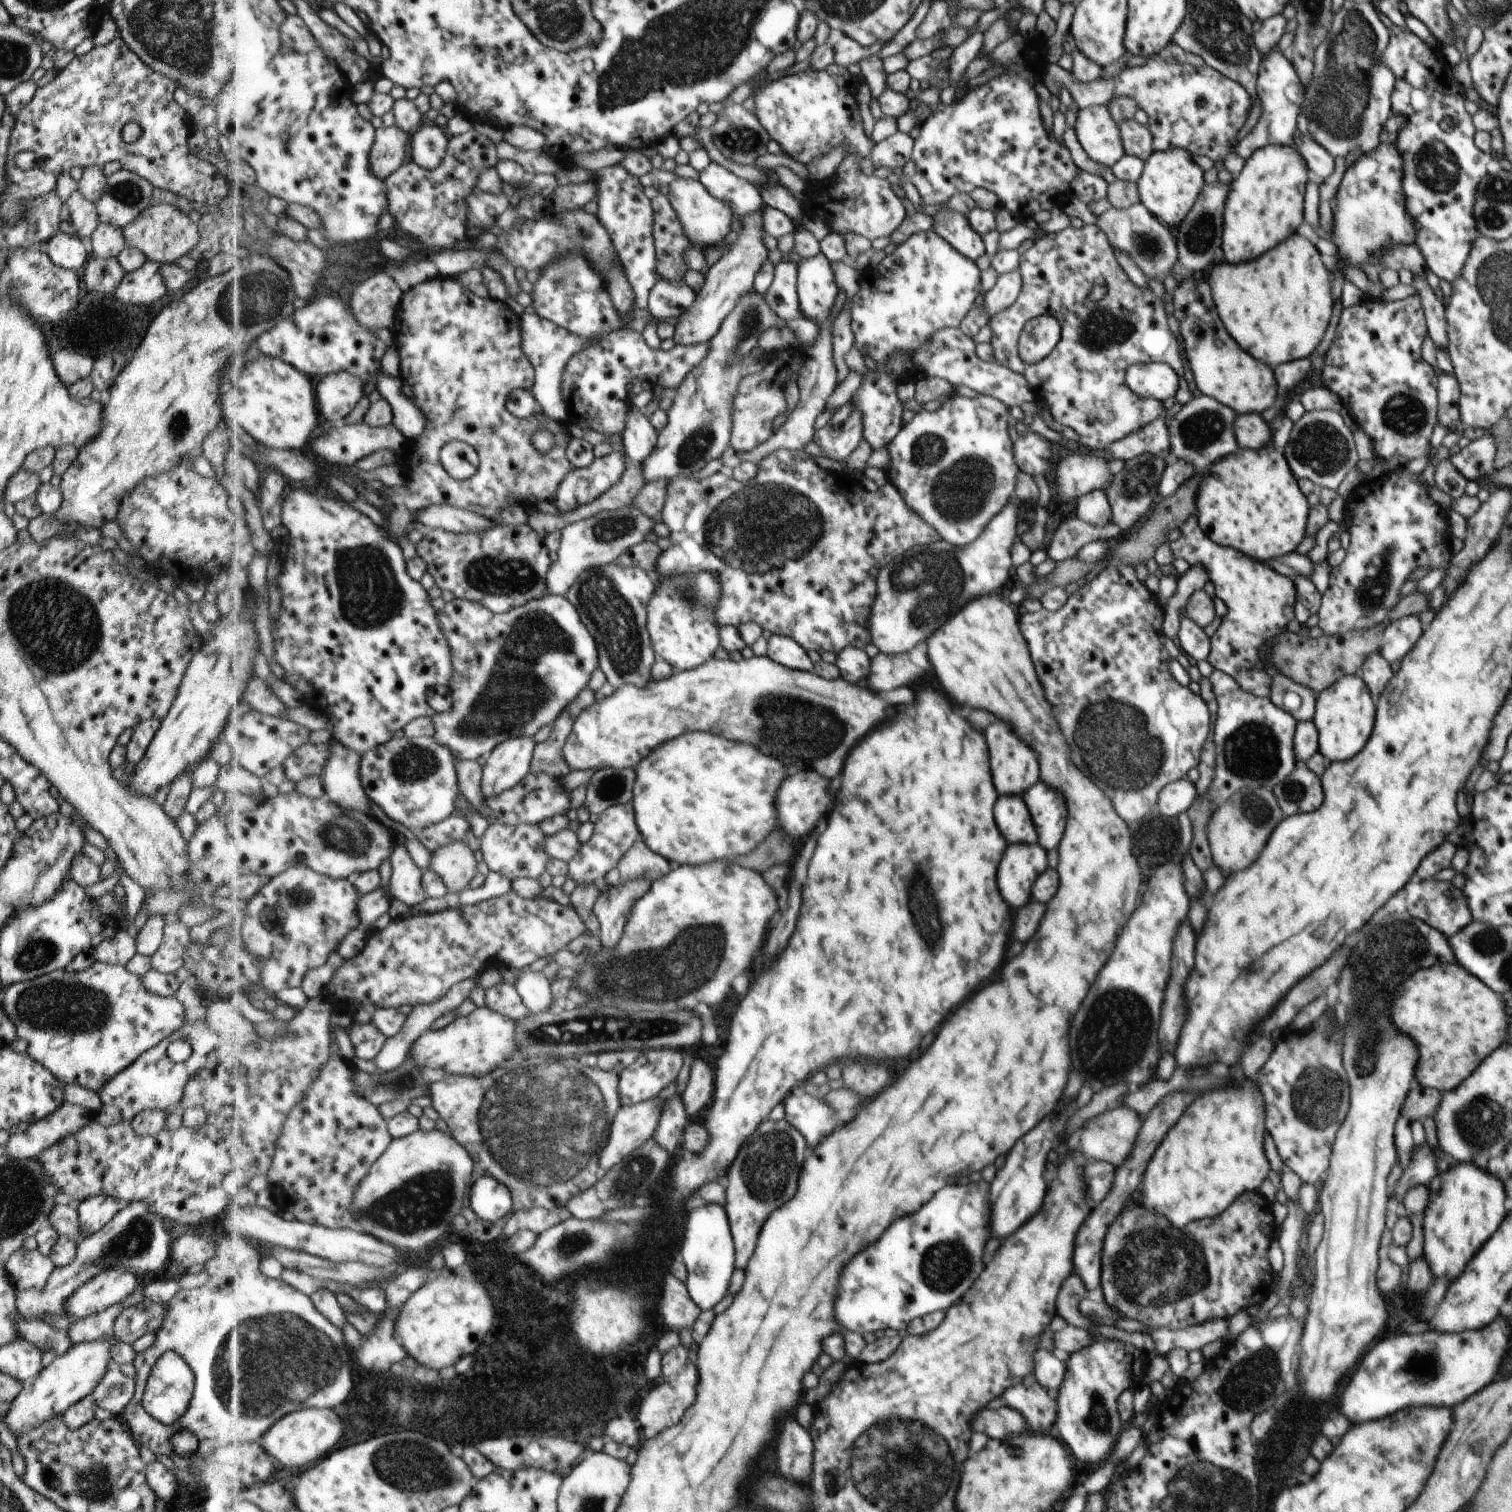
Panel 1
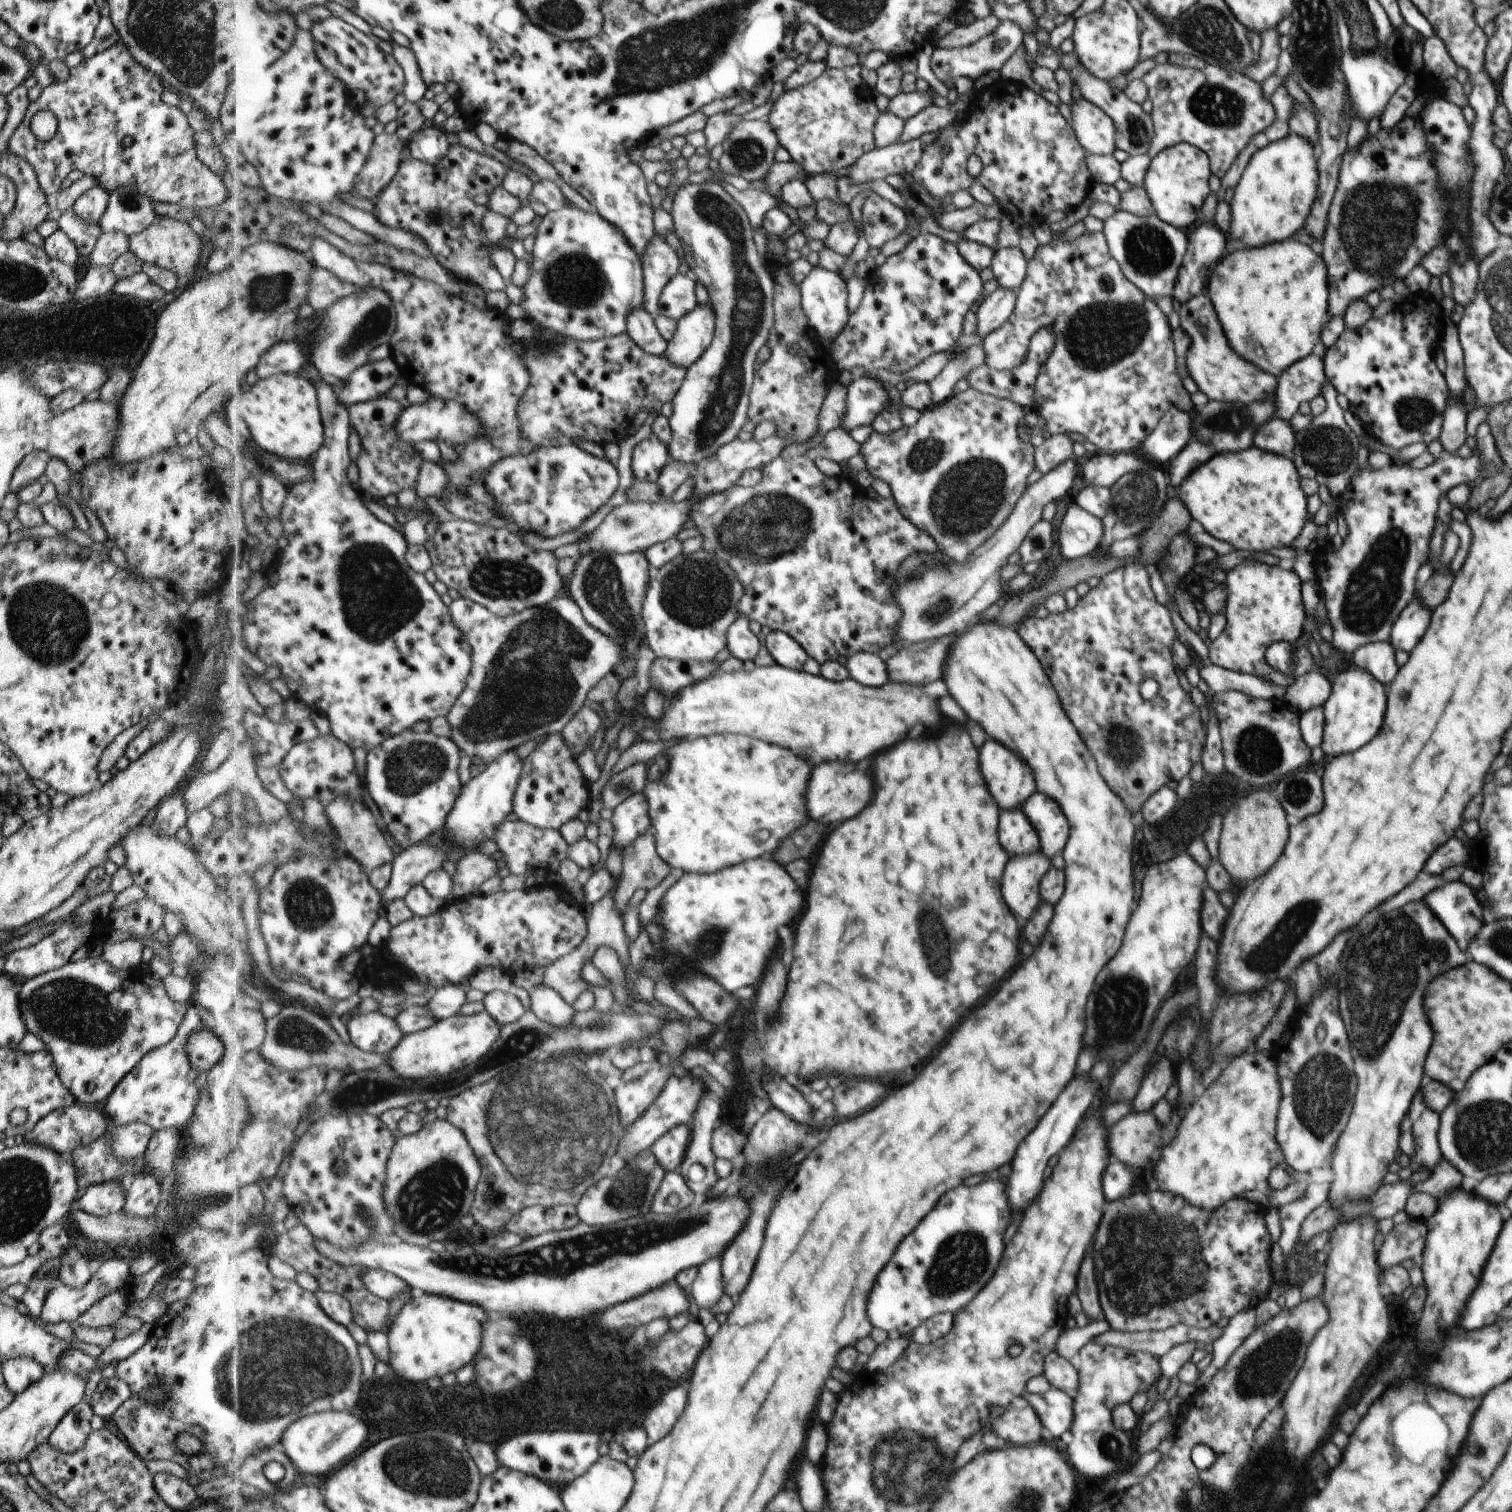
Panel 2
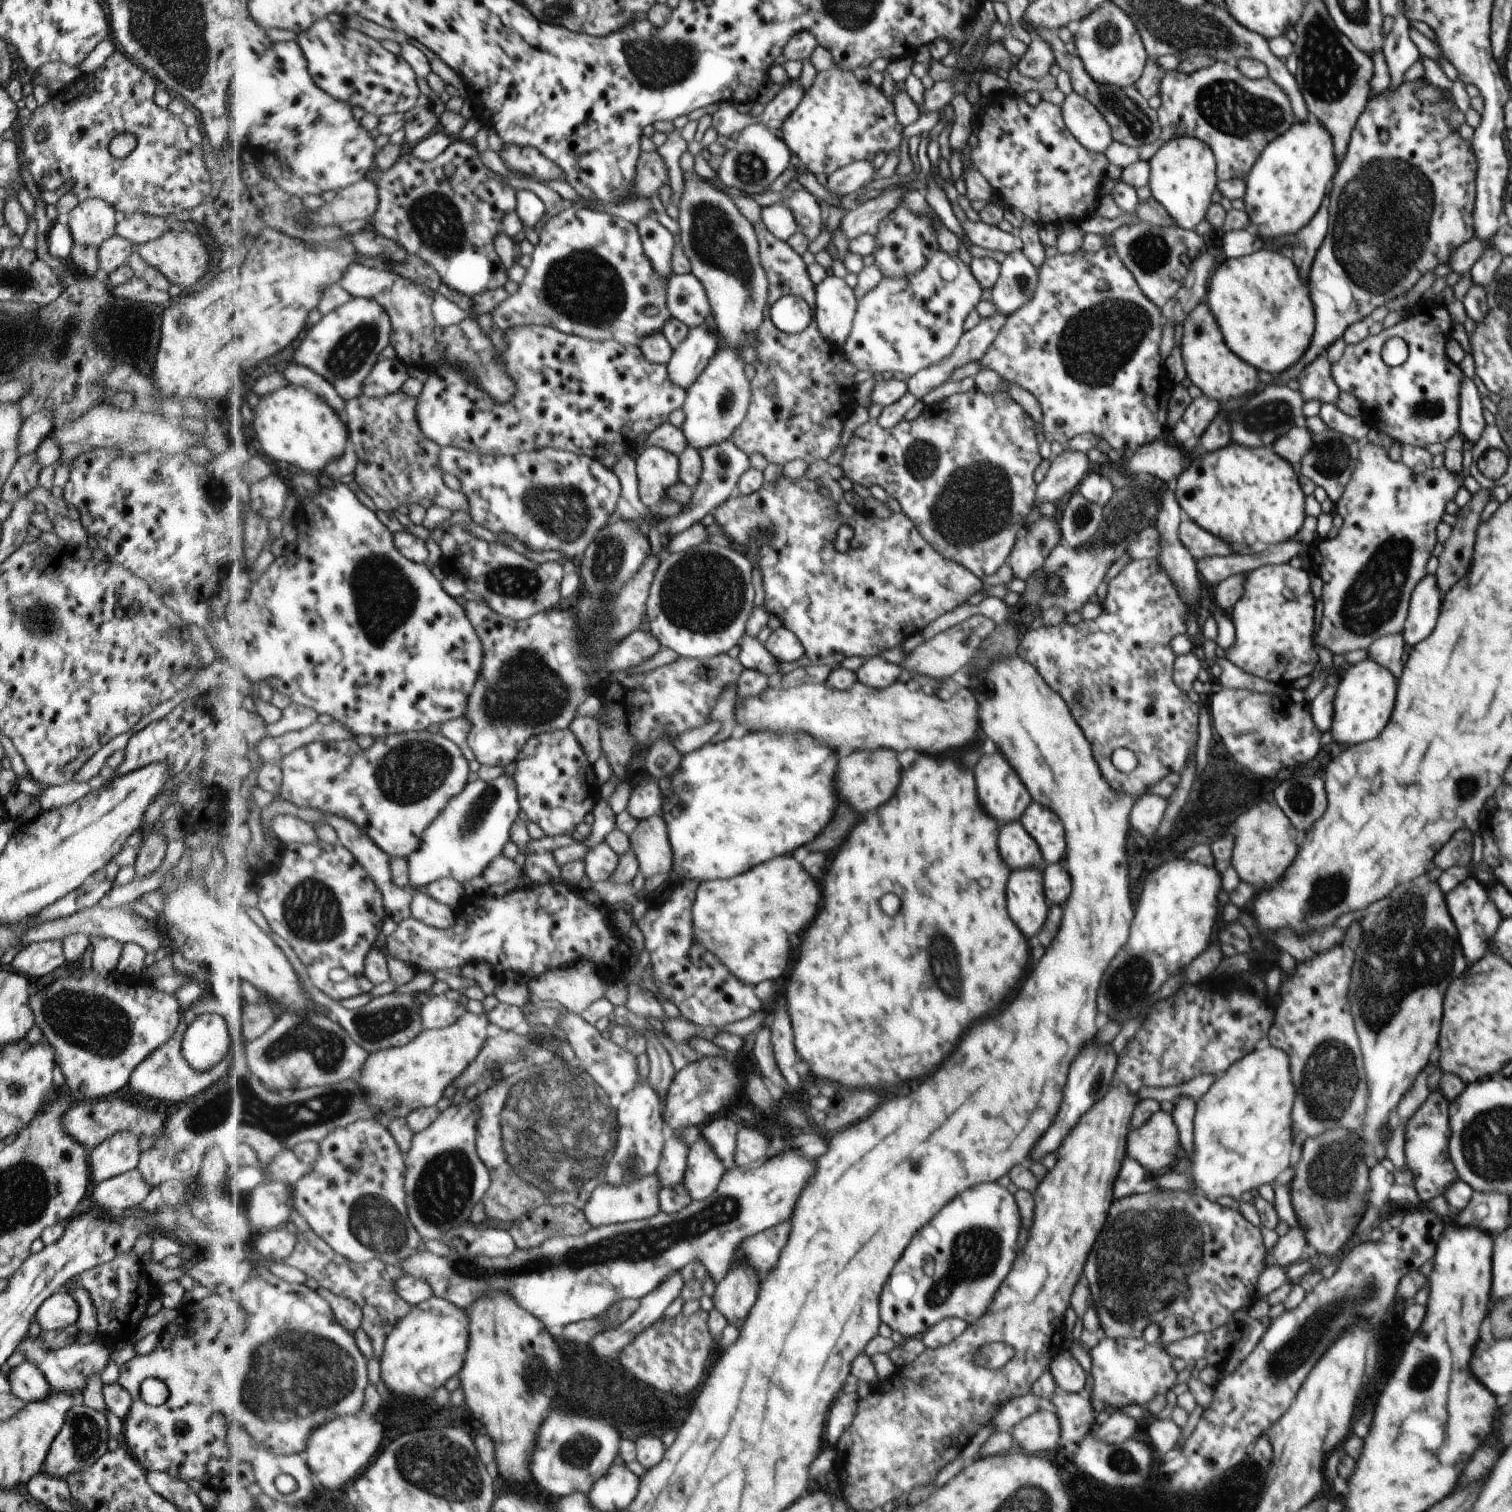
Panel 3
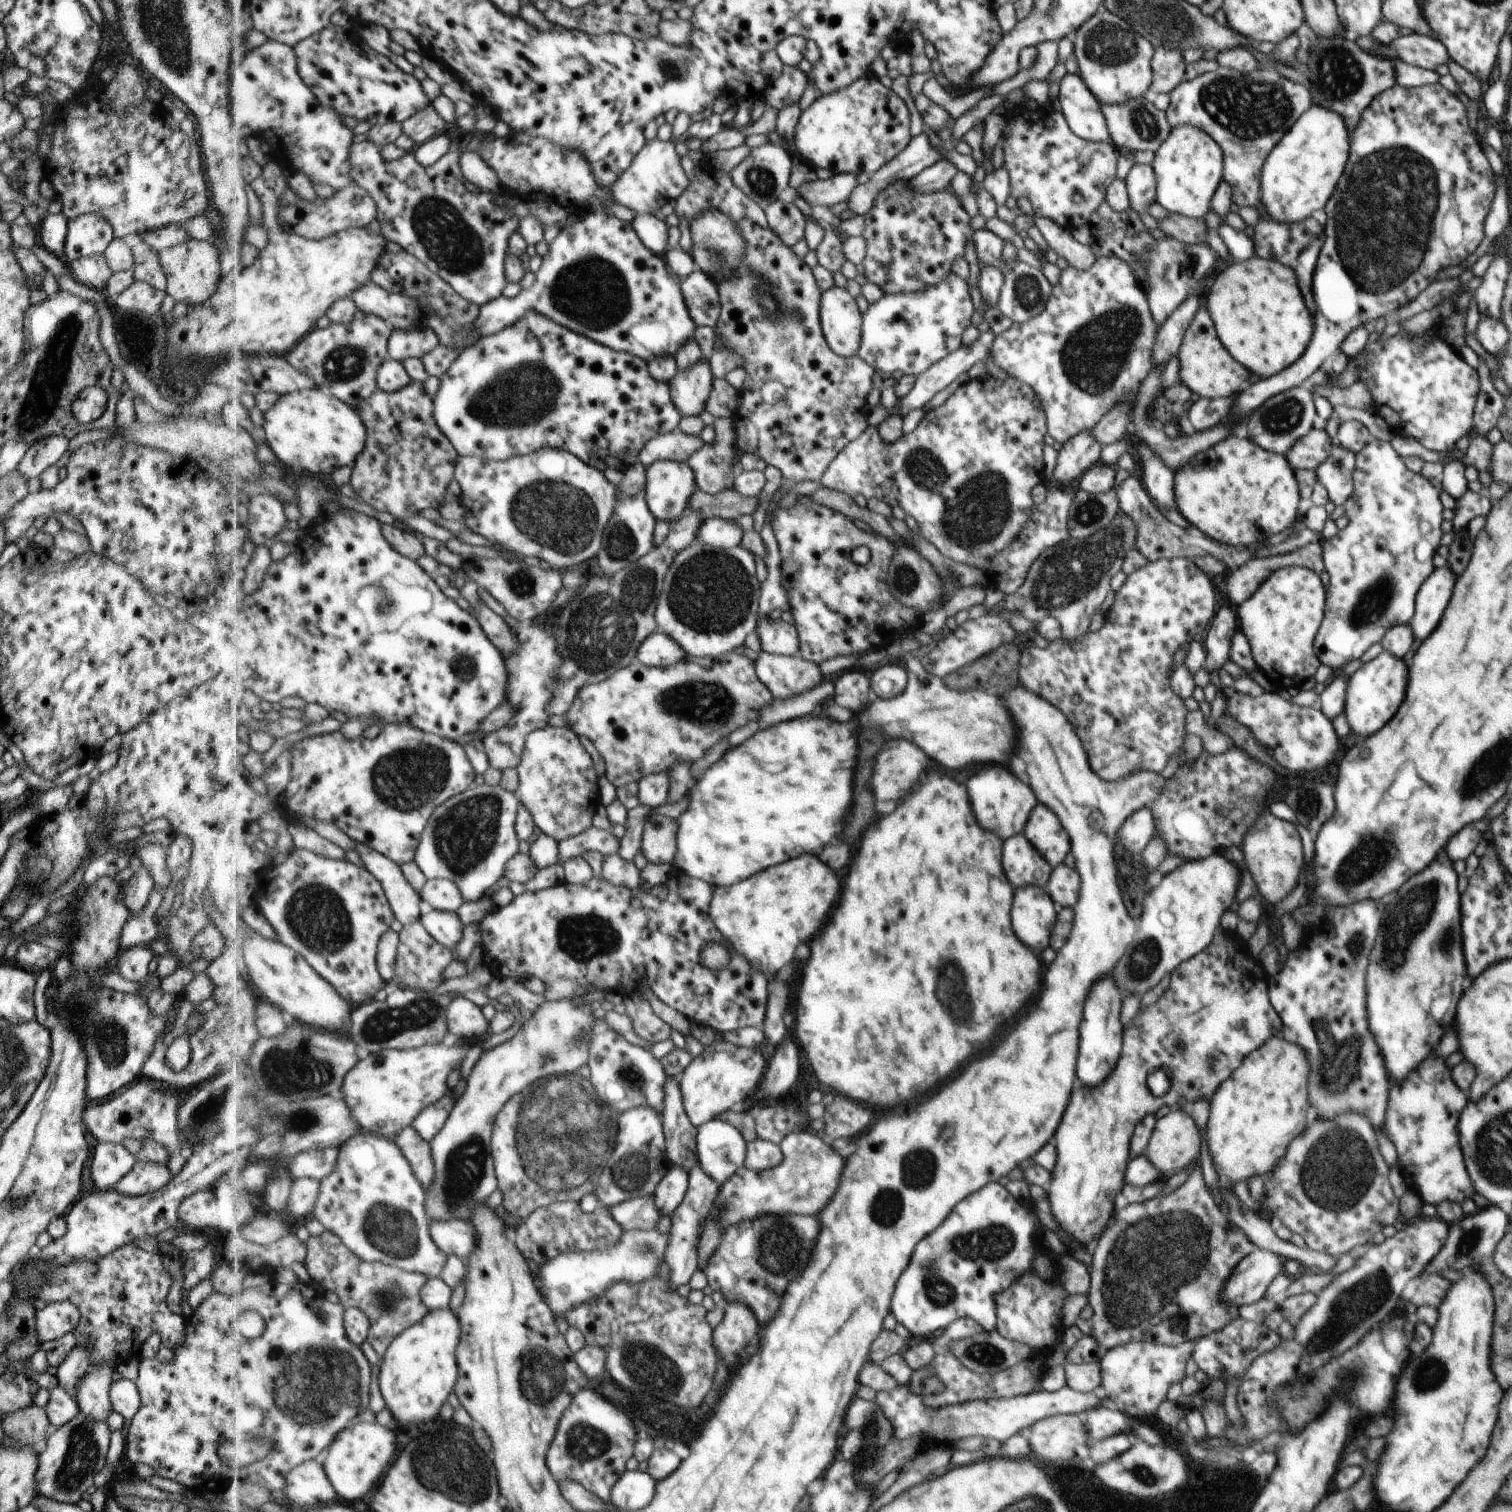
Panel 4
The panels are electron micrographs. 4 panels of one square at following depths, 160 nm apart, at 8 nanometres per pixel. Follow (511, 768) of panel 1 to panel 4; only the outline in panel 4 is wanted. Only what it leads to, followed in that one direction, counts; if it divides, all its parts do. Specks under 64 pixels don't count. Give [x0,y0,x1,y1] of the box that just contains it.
[416,785,522,901]

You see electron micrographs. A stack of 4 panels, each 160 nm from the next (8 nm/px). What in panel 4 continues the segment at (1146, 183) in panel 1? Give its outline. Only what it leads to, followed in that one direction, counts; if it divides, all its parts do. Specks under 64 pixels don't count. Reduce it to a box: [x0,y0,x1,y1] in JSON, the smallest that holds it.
[1151,124,1221,218]

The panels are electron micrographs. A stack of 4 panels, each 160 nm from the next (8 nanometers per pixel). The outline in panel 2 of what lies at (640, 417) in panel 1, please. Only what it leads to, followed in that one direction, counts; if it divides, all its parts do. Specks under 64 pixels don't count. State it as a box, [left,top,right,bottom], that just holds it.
[632,434,673,483]

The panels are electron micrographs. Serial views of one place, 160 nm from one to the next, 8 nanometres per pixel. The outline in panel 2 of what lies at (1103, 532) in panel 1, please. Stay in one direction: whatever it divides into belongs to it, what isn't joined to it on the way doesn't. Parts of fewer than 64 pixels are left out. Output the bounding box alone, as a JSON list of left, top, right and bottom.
[1057,503,1102,560]

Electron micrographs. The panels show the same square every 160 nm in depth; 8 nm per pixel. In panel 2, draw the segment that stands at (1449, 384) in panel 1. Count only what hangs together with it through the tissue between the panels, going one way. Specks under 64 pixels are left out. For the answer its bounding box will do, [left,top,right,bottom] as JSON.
[1440,399,1467,453]

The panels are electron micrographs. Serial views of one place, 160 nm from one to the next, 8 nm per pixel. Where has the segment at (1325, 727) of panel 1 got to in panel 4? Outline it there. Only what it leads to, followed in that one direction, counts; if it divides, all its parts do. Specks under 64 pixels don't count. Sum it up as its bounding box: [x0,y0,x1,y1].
[1342,651,1407,738]

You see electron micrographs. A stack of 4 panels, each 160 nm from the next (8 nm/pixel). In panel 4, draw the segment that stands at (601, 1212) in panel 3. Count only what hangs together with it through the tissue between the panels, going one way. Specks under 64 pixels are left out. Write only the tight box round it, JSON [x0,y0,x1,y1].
[610,1195,662,1231]

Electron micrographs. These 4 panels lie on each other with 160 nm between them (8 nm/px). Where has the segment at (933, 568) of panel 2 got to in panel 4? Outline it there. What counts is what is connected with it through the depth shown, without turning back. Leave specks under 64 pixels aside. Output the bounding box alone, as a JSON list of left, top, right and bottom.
[1052,429,1101,484]

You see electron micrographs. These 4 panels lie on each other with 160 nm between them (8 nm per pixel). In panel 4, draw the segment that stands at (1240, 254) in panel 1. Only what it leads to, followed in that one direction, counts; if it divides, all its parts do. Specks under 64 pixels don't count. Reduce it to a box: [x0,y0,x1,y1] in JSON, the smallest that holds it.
[1260,104,1350,223]

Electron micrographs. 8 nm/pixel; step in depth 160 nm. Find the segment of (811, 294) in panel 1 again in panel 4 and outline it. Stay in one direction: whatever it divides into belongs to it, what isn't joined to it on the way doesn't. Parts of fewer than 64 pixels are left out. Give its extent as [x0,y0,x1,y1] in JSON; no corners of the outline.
[822,288,863,358]

